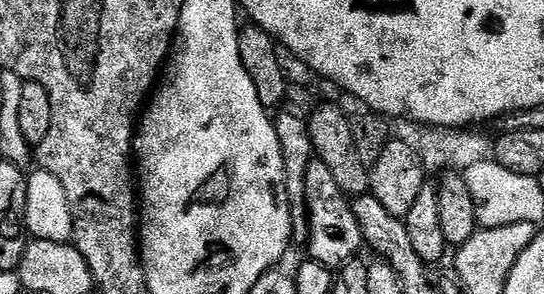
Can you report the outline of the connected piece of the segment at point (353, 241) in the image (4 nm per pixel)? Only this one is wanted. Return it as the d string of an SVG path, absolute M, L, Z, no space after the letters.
M318 159L308 164L305 199L308 208L307 256L333 271L339 270L341 265L359 254L356 252L362 249L362 238L349 194L344 193L342 187L338 187L334 175L330 175L330 167L326 167L326 163Z

